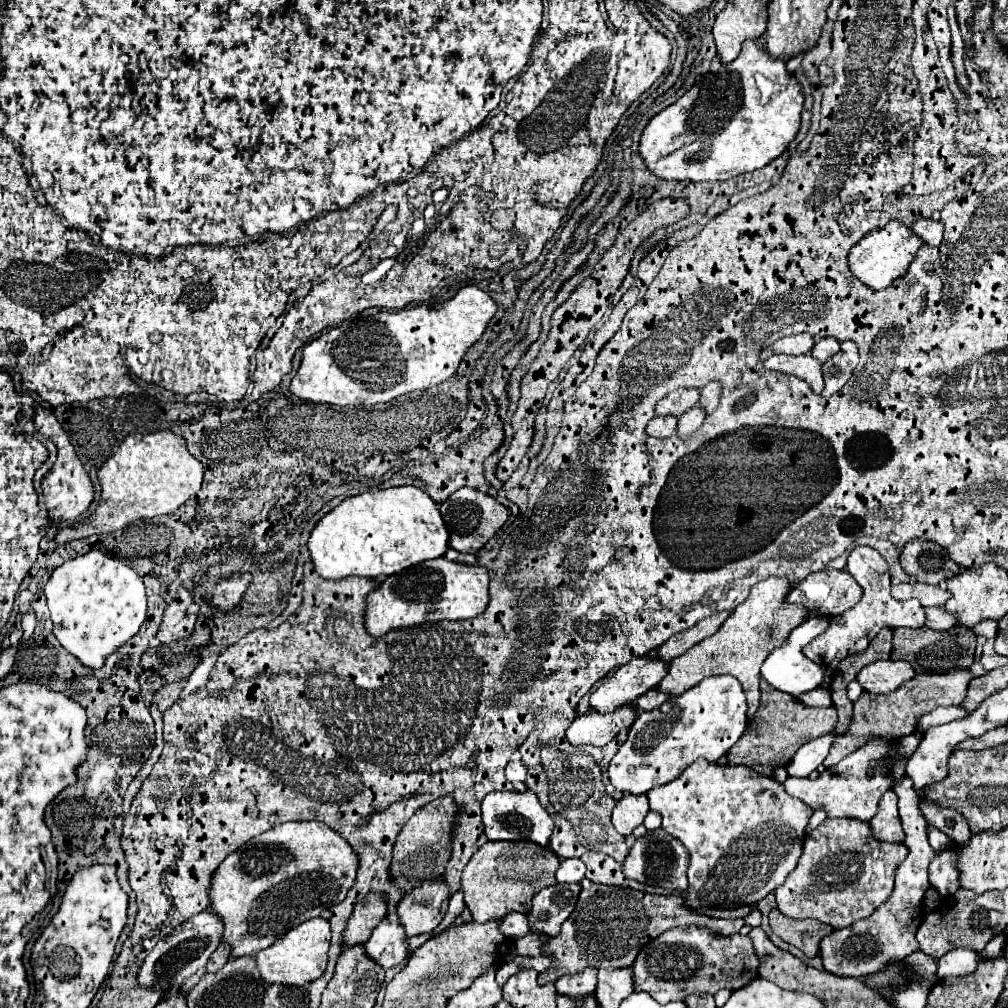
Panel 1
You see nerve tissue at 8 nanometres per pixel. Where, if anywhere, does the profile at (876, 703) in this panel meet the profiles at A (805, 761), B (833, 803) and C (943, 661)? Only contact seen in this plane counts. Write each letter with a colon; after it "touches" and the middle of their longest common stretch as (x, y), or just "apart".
A: touches (828, 749)
B: touches (860, 745)
C: touches (941, 673)

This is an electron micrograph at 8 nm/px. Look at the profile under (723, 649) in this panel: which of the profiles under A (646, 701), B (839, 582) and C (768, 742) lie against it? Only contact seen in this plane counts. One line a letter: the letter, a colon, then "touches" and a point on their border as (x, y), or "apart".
A: touches (662, 693)
B: touches (794, 604)
C: touches (759, 702)

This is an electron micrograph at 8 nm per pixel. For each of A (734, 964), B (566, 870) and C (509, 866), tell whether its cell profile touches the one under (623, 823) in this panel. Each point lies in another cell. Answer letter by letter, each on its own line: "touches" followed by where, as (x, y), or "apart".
A: apart
B: apart
C: apart

